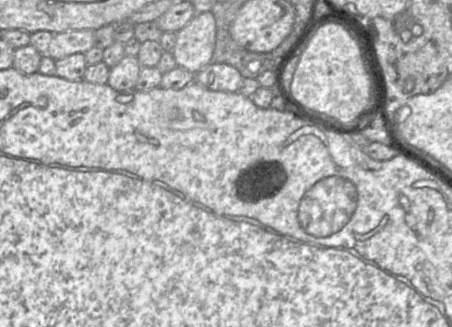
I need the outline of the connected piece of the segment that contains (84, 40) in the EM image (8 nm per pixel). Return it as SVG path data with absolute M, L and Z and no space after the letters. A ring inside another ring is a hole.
M76 30L54 34L43 55L59 60L74 53L86 53L93 47L95 31Z

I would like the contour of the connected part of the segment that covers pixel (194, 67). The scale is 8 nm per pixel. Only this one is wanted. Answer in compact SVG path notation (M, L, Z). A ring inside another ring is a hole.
M211 12L196 13L176 33L171 51L178 67L192 74L211 63L216 39L216 23Z

